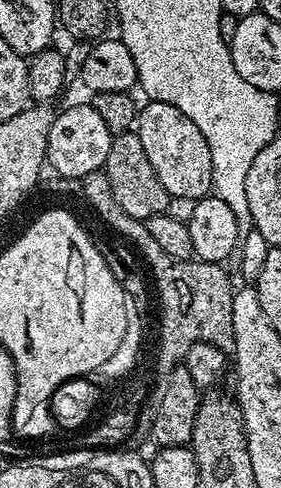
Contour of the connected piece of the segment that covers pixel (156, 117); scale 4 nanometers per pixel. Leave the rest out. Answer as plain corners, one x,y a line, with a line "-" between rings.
154,101
144,104
138,112
137,134
149,157
149,165
153,165
153,173
157,173
157,181
165,185
171,197
193,197
196,201
207,198
213,191
213,157
209,157
209,145
201,129
177,105

